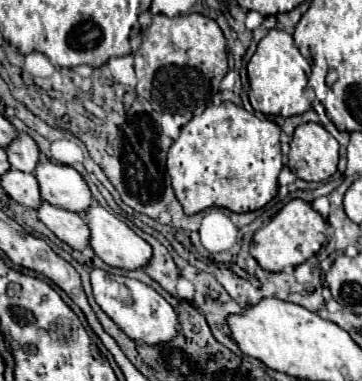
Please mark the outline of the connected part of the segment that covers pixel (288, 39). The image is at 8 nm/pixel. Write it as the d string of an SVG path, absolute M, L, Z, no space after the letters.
M271 29L257 45L253 57L247 63L249 79L248 97L253 109L265 115L293 117L311 109L315 93L309 87L309 61L293 45L293 37L287 31Z

